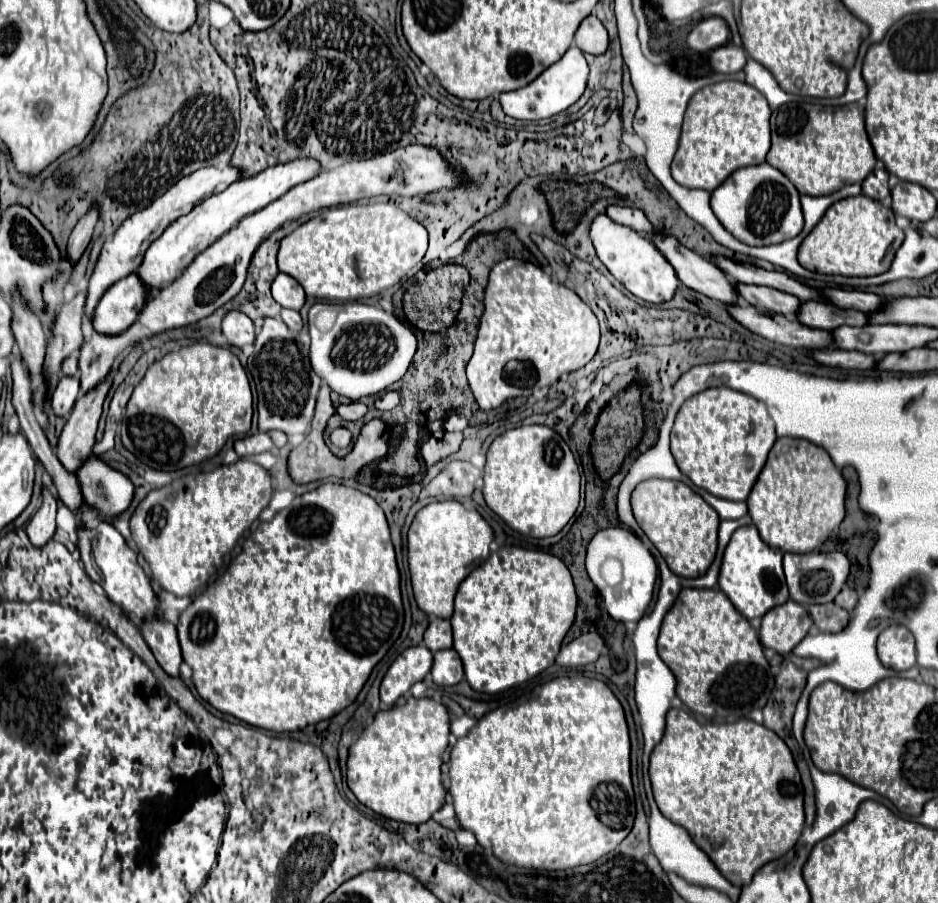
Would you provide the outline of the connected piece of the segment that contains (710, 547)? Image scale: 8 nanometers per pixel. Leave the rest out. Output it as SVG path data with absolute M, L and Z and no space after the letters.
M645 480L631 494L631 508L637 524L665 558L671 572L683 578L697 578L707 572L717 550L719 514L687 484L673 480Z

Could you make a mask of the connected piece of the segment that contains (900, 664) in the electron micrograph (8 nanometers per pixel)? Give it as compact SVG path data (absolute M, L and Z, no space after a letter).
M889 626L879 634L877 654L885 668L895 672L915 666L915 640L905 626Z

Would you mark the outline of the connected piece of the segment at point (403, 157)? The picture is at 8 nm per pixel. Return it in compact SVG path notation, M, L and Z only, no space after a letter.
M411 144L405 148L397 148L389 154L373 156L369 160L349 162L345 166L325 170L325 172L321 172L321 176L315 176L313 180L307 180L305 184L297 184L295 188L291 188L287 194L283 194L275 202L241 218L235 228L231 228L217 242L213 242L209 248L205 248L183 270L183 274L177 280L173 280L167 286L161 286L159 292L155 292L151 296L151 300L141 310L139 318L125 332L115 334L115 336L103 336L101 332L93 332L93 336L81 346L81 358L79 358L81 394L87 394L93 388L97 388L105 380L105 376L111 374L115 360L121 358L121 354L127 348L139 344L145 338L161 334L165 330L195 324L201 318L213 314L217 308L221 308L233 296L237 296L237 292L241 290L241 286L245 282L245 274L247 274L249 262L251 262L257 246L265 238L269 238L275 230L285 226L287 222L293 222L293 220L301 218L303 214L311 214L321 208L331 208L337 204L351 204L351 202L365 200L365 198L415 196L415 194L429 194L429 192L437 192L437 190L455 190L455 188L469 186L469 184L471 184L471 180L463 170L449 164L437 148L423 146L423 144Z

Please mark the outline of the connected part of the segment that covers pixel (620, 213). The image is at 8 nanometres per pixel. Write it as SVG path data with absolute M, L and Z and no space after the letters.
M609 204L605 214L615 220L617 224L625 224L625 226L631 226L633 230L641 232L641 234L651 234L653 232L653 226L651 222L645 218L645 214L637 208L629 208L629 206L615 206L615 204Z

